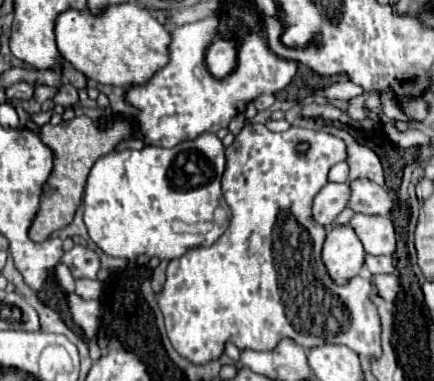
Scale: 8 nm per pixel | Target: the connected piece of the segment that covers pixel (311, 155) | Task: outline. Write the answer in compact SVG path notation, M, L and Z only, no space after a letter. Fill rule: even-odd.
M246 123L246 127L236 135L234 143L226 149L226 171L222 175L222 193L224 193L224 199L226 203L230 205L232 209L232 221L230 221L230 227L226 229L226 233L210 247L196 247L196 249L190 249L190 253L182 255L180 259L172 259L170 265L168 265L168 271L166 271L166 283L164 283L164 291L160 295L156 295L158 299L158 305L164 313L164 319L166 319L166 331L168 331L168 337L174 345L174 349L186 357L188 361L192 363L208 363L216 357L220 357L224 353L224 343L226 341L232 341L238 349L254 349L254 351L270 351L278 345L280 339L284 337L290 337L294 339L298 345L302 345L304 349L312 349L312 347L318 347L318 345L324 345L324 343L342 343L350 349L354 349L360 357L364 359L372 359L372 357L378 357L382 353L380 349L380 317L378 317L378 311L376 311L376 305L372 303L370 299L370 293L372 293L372 285L362 279L362 277L354 277L350 279L346 285L338 287L332 283L332 279L328 277L326 273L326 267L322 263L322 243L324 243L324 227L318 225L314 219L312 219L312 213L310 213L310 207L312 207L312 199L314 195L328 183L328 169L338 163L338 161L344 161L346 159L346 143L340 139L340 137L334 137L330 133L324 133L324 131L312 131L312 129L304 129L304 127L290 127L288 131L282 131L282 133L272 133L270 129L266 129L266 125L260 125L260 123ZM298 143L306 143L308 149L306 153L298 153Z

